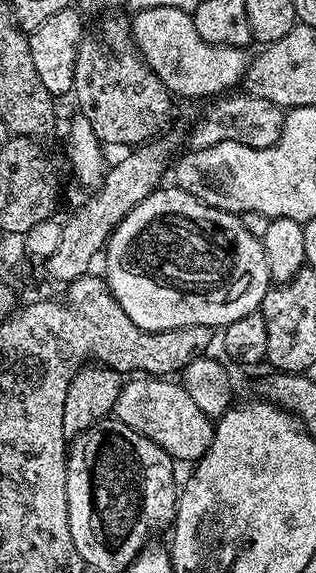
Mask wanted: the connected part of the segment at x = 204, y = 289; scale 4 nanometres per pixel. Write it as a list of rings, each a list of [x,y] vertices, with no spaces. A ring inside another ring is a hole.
[[[160,187],[145,199],[141,199],[141,203],[137,203],[137,207],[133,207],[133,211],[129,211],[129,215],[125,215],[125,219],[121,219],[121,223],[112,231],[111,237],[107,240],[105,246],[105,258],[107,257],[105,280],[108,287],[111,288],[111,294],[117,299],[117,303],[121,303],[121,307],[125,307],[125,313],[129,315],[129,319],[133,319],[133,323],[137,323],[137,327],[154,333],[169,331],[170,329],[188,329],[194,325],[225,327],[245,315],[256,312],[265,299],[268,289],[272,288],[273,285],[262,240],[254,237],[246,229],[242,216],[226,213],[217,207],[209,207],[198,201],[193,195],[189,195],[184,189],[178,187],[167,188]]]

